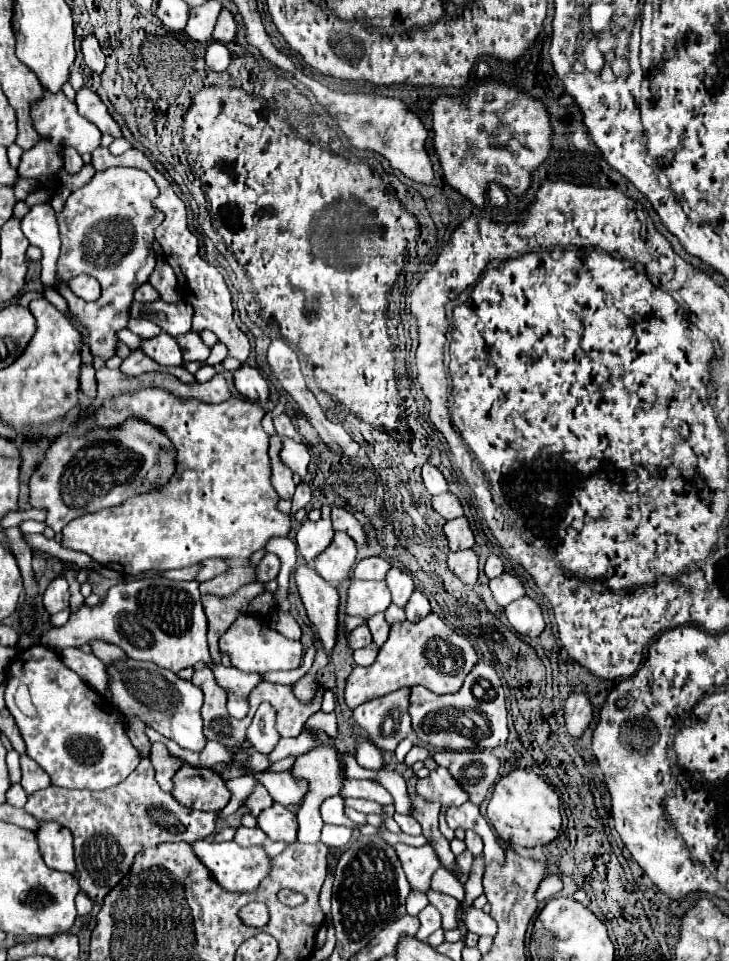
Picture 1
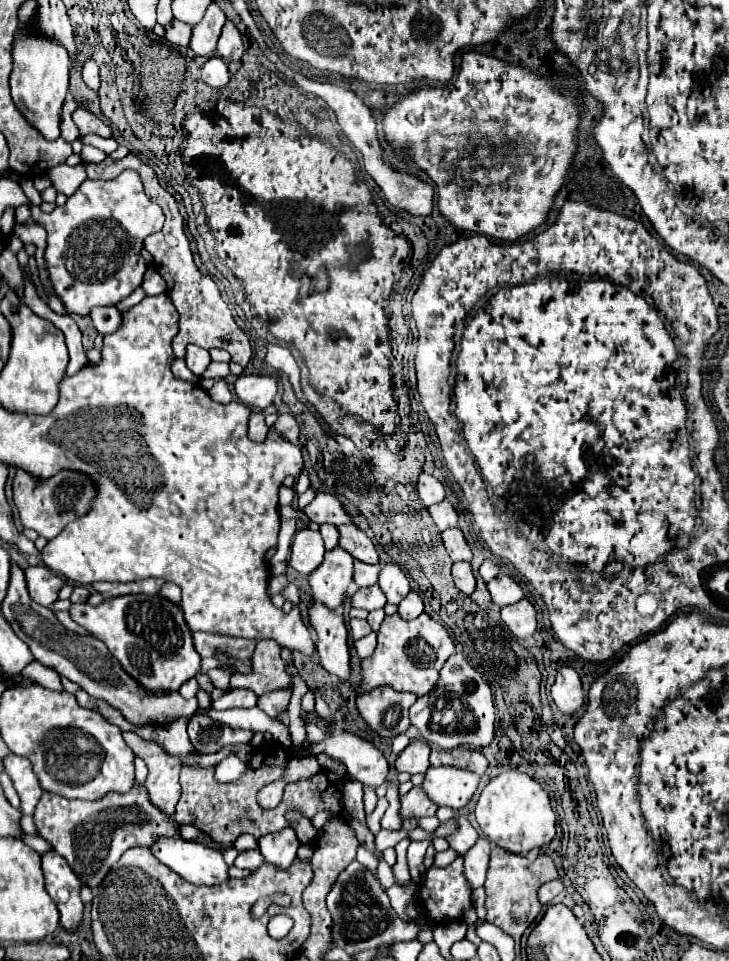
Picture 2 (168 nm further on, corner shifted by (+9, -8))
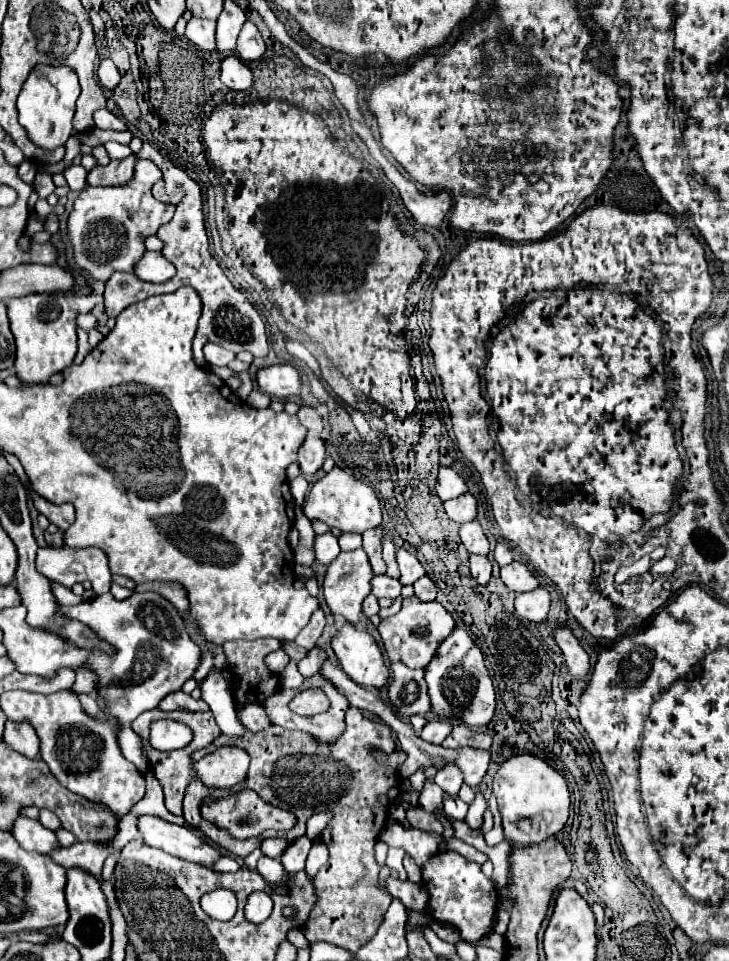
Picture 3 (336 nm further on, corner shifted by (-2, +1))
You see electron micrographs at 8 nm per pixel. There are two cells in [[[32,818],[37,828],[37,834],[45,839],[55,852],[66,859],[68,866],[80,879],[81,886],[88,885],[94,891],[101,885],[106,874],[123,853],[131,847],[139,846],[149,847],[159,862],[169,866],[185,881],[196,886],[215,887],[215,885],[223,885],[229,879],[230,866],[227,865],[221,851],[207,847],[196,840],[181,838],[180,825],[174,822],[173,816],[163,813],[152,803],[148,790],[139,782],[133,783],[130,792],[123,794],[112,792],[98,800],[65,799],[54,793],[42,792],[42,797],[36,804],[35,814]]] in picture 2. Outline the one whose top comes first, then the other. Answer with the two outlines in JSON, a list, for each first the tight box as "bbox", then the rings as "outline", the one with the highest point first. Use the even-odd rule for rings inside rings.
[{"bbox":[32,782,181,891],"outline":[[[139,782],[133,783],[130,792],[123,794],[112,792],[98,800],[65,799],[54,793],[42,792],[42,797],[36,804],[35,814],[32,818],[37,828],[37,834],[45,839],[55,852],[66,859],[68,866],[80,879],[81,886],[88,885],[94,891],[101,885],[114,863],[131,847],[149,847],[159,838],[181,839],[180,825],[174,822],[173,816],[163,813],[152,803],[148,790]]]},{"bbox":[149,838,230,887],"outline":[[[159,838],[149,849],[159,862],[196,886],[215,887],[229,879],[230,866],[221,851],[199,841]]]}]

